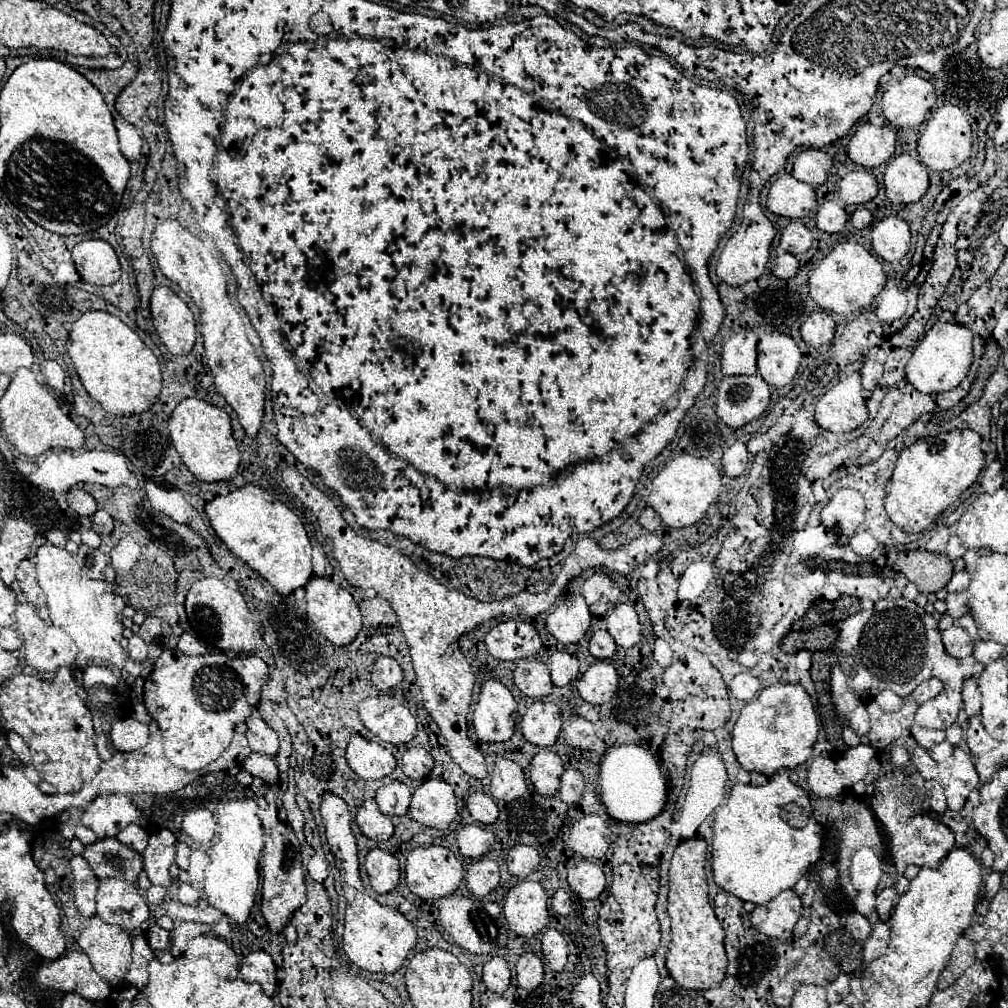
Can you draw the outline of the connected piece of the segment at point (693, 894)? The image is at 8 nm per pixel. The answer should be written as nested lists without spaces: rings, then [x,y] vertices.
[[[687,839],[683,841],[671,859],[669,865],[669,903],[667,911],[671,915],[673,933],[671,947],[667,953],[667,971],[669,975],[689,991],[707,991],[719,987],[725,979],[725,963],[727,955],[723,949],[723,927],[713,915],[711,903],[707,899],[707,883],[705,883],[705,839]]]

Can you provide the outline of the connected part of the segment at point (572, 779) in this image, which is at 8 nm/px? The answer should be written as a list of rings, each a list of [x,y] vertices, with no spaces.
[[[567,769],[561,775],[561,789],[559,789],[559,797],[563,803],[573,805],[581,799],[581,793],[585,789],[585,783],[581,779],[581,775],[575,769]]]

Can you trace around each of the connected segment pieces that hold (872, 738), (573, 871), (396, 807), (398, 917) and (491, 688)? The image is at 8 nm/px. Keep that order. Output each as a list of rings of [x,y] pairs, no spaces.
[[[907,697],[897,711],[887,713],[877,705],[877,701],[871,701],[867,705],[867,711],[871,717],[871,731],[867,735],[869,743],[875,749],[885,749],[895,739],[909,735],[917,707],[919,707],[919,701],[915,701],[913,697]]]
[[[581,859],[569,869],[567,881],[571,889],[577,891],[583,899],[595,899],[605,889],[603,869],[595,861],[589,861],[589,859]]]
[[[389,781],[389,783],[383,783],[377,789],[375,801],[377,801],[379,809],[385,815],[397,817],[397,815],[405,815],[407,813],[409,801],[411,801],[411,793],[409,793],[409,787],[405,783]]]
[[[357,853],[347,863],[341,861],[339,869],[347,875],[349,883],[355,887],[355,893],[345,893],[347,897],[347,909],[345,909],[345,935],[343,935],[343,949],[349,955],[349,959],[369,973],[395,973],[403,961],[407,959],[409,951],[413,949],[417,937],[415,937],[415,925],[401,915],[399,911],[387,909],[373,897],[363,897],[361,893],[361,881],[359,881],[359,863]]]
[[[485,681],[481,687],[479,701],[473,709],[475,737],[479,741],[507,741],[515,729],[515,709],[517,701],[501,681]]]

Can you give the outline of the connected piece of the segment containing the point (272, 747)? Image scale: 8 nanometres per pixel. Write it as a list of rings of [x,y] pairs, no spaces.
[[[257,713],[247,719],[245,737],[249,741],[251,751],[255,751],[255,753],[263,753],[263,755],[275,757],[277,751],[279,751],[279,739],[277,739],[275,731]]]

